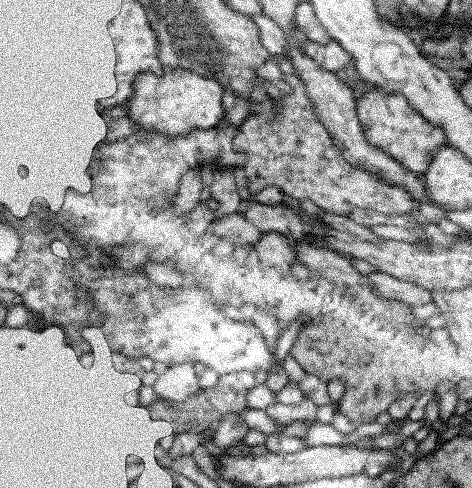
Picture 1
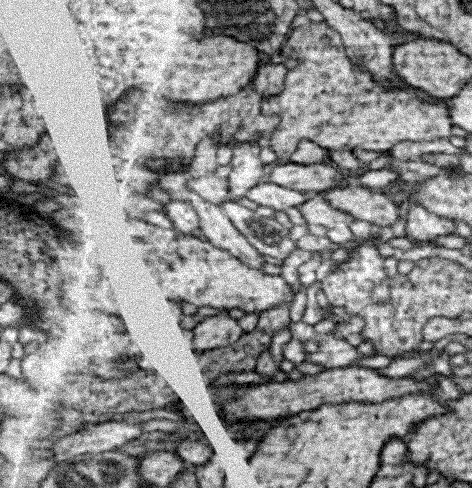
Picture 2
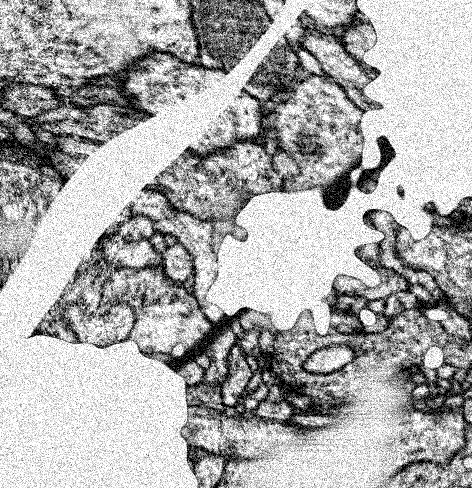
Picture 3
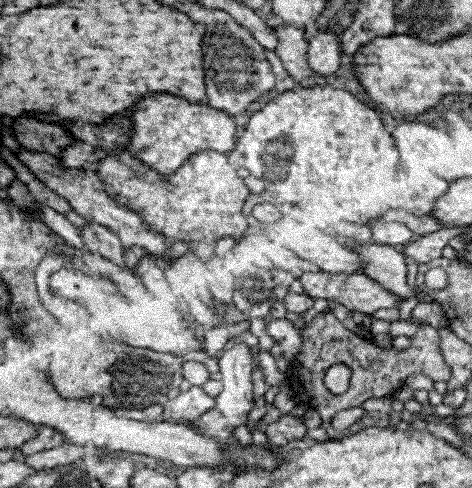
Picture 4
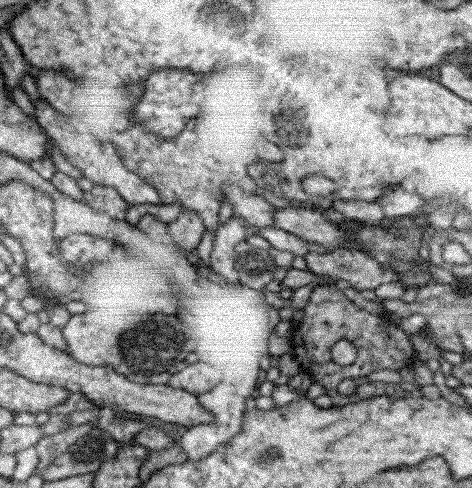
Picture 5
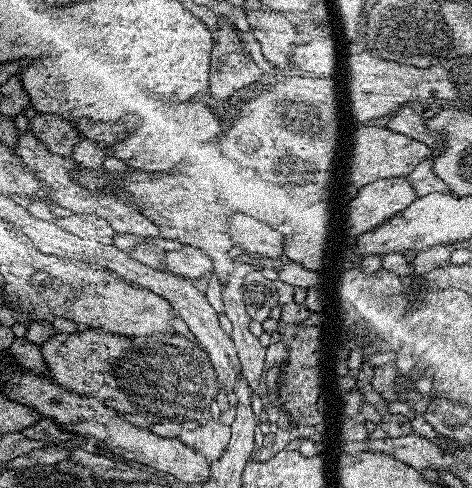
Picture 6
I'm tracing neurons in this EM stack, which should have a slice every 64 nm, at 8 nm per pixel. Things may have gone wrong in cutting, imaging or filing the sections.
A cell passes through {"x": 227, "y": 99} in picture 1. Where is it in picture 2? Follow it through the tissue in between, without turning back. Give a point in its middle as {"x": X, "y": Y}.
{"x": 269, "y": 78}

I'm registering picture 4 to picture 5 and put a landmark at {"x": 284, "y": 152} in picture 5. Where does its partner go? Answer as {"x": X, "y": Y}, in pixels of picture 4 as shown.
{"x": 273, "y": 191}

